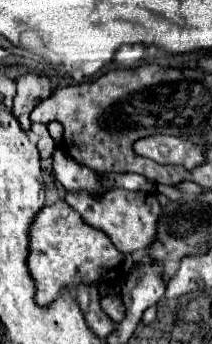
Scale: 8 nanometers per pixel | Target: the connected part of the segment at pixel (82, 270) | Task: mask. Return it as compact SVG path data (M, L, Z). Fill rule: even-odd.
M63 200L43 206L29 228L29 256L27 268L35 282L37 304L49 306L63 290L73 290L77 284L97 284L109 278L117 278L123 266L123 280L133 270L133 256L123 254L113 246L109 236L91 228L81 216Z

